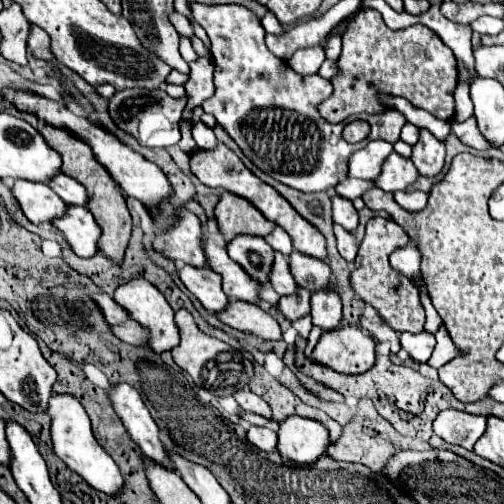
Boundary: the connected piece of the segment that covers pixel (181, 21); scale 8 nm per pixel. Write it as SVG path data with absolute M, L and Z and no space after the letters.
M174 12L174 18L170 18L170 20L174 22L174 28L178 30L180 36L188 36L188 38L194 36L194 26L192 26L192 22L190 22L186 16Z

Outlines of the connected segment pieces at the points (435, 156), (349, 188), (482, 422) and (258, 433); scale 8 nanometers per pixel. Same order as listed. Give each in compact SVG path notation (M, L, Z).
M420 130L420 140L412 150L412 162L422 176L436 176L444 166L444 142L430 130Z
M346 178L346 180L342 180L336 188L334 188L334 192L338 194L338 196L342 196L342 198L348 198L348 200L354 200L354 198L358 198L358 196L362 196L364 194L364 190L372 190L376 184L374 184L374 180L360 180L360 178Z
M442 410L434 420L434 434L446 440L448 444L458 444L466 450L478 442L486 430L486 418L468 414L462 410Z
M252 426L248 430L248 440L264 452L276 452L276 432L270 428Z

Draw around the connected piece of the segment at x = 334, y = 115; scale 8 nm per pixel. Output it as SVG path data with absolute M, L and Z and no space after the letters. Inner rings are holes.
M372 8L360 10L342 36L342 54L338 58L342 78L332 80L334 94L324 100L318 110L328 122L344 122L352 114L368 112L378 114L380 104L374 90L384 90L392 96L402 96L412 102L412 106L428 110L440 120L450 120L454 114L452 92L456 88L458 70L456 58L432 30L414 24L404 30L390 30L380 12Z

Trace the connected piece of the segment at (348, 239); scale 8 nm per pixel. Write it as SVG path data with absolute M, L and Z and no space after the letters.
M334 226L334 234L336 234L336 240L338 240L340 256L346 258L348 262L352 262L356 258L356 252L358 252L358 242L356 242L354 234L348 234L348 230L344 230L340 226Z

